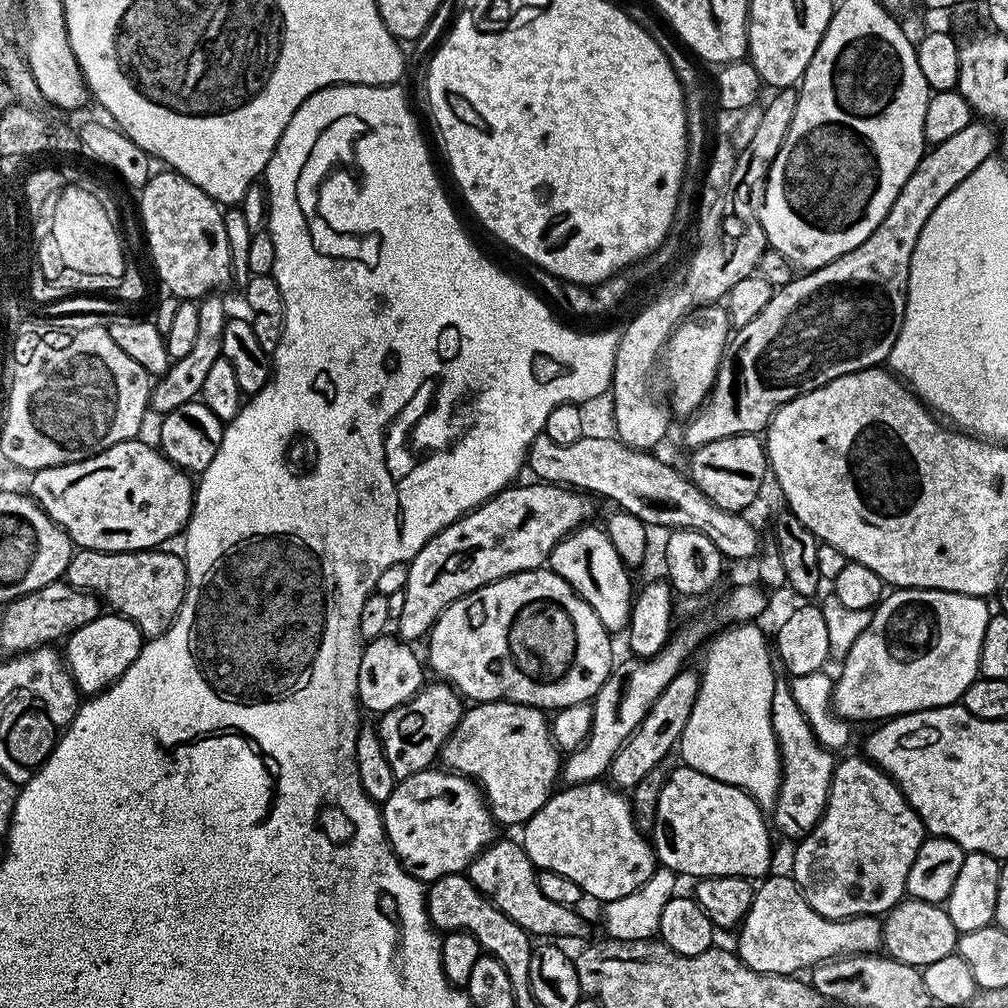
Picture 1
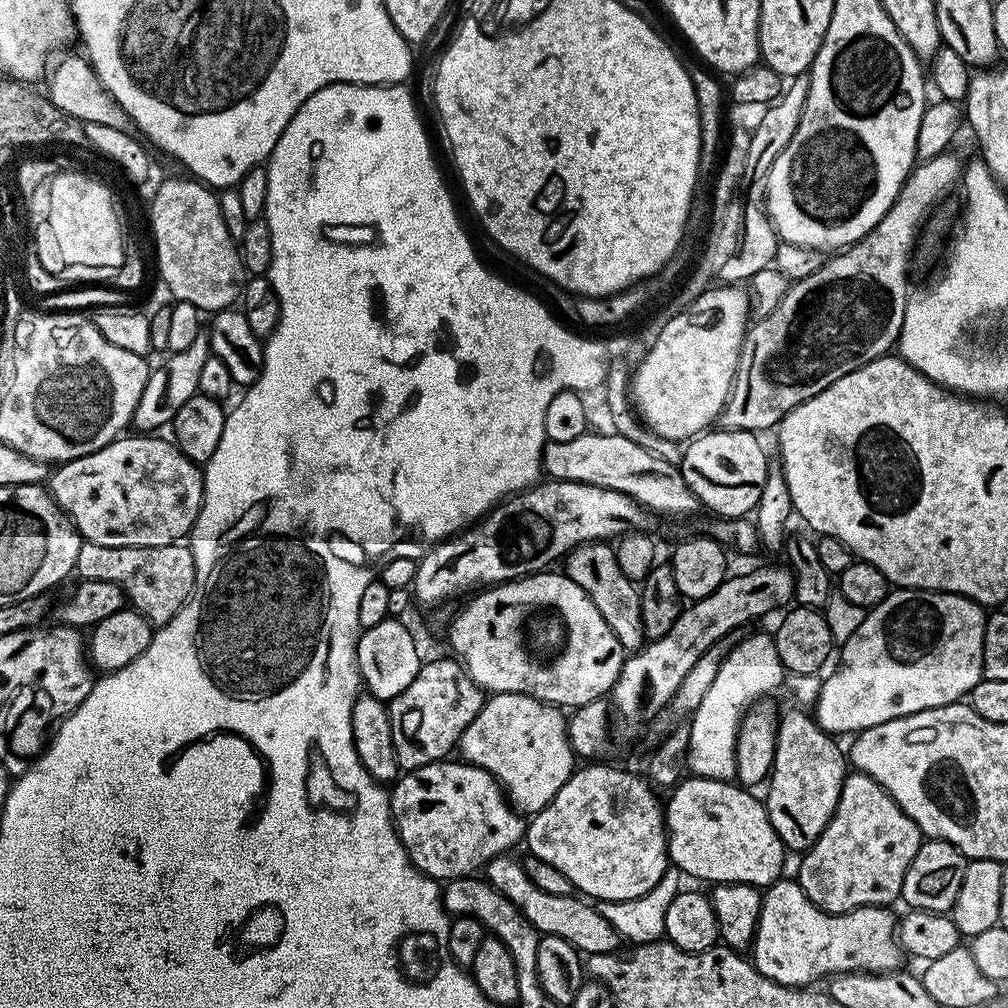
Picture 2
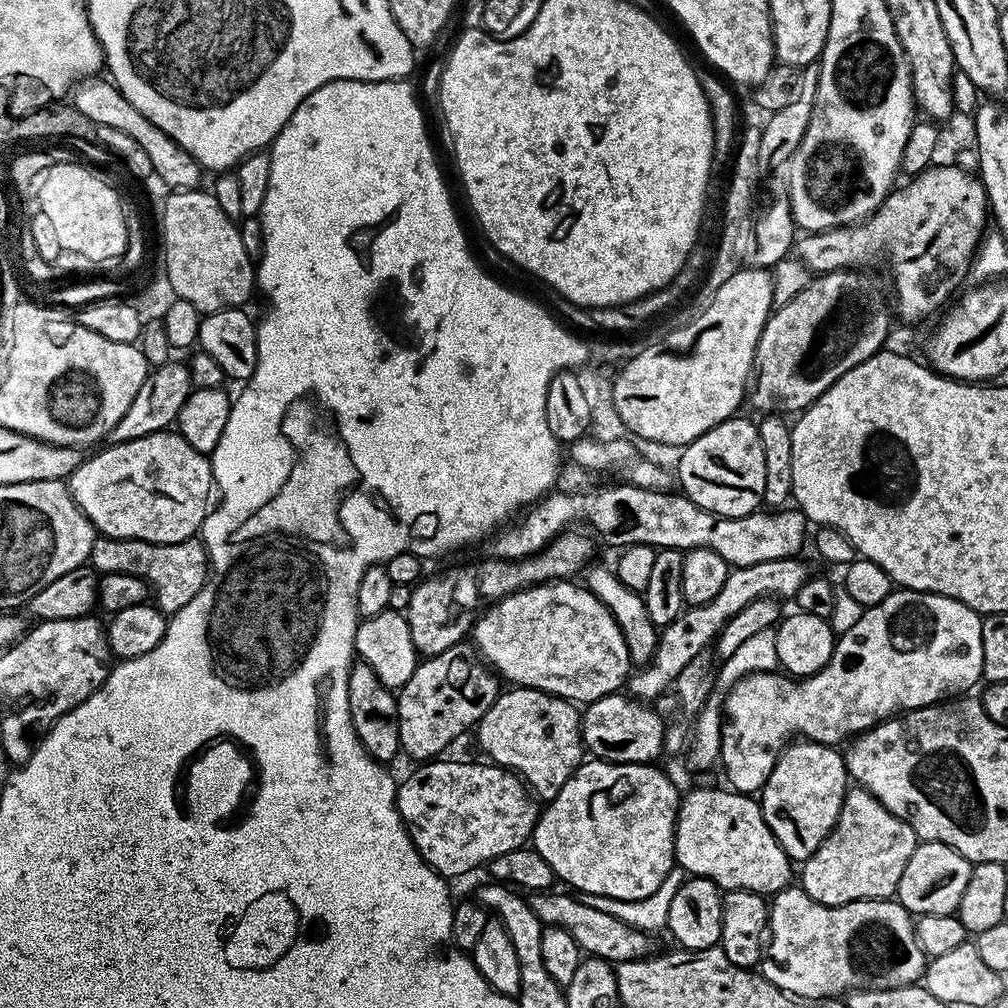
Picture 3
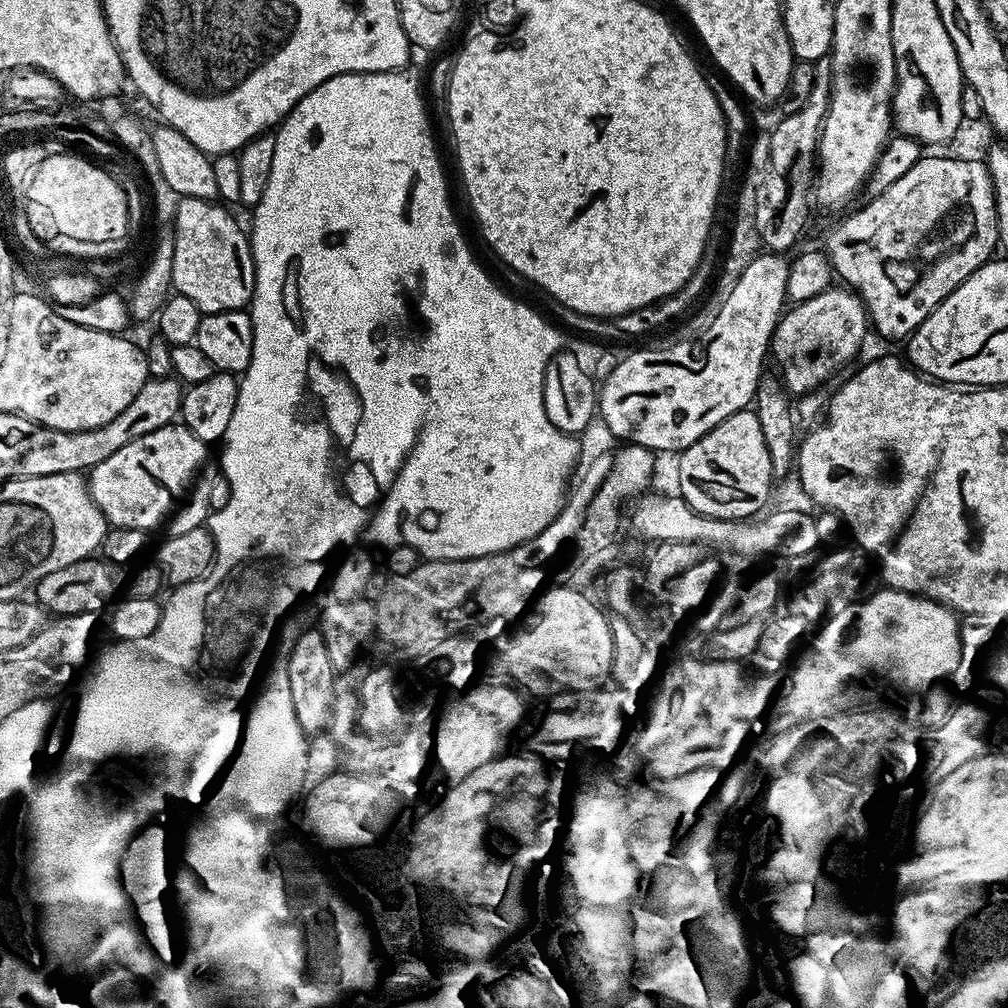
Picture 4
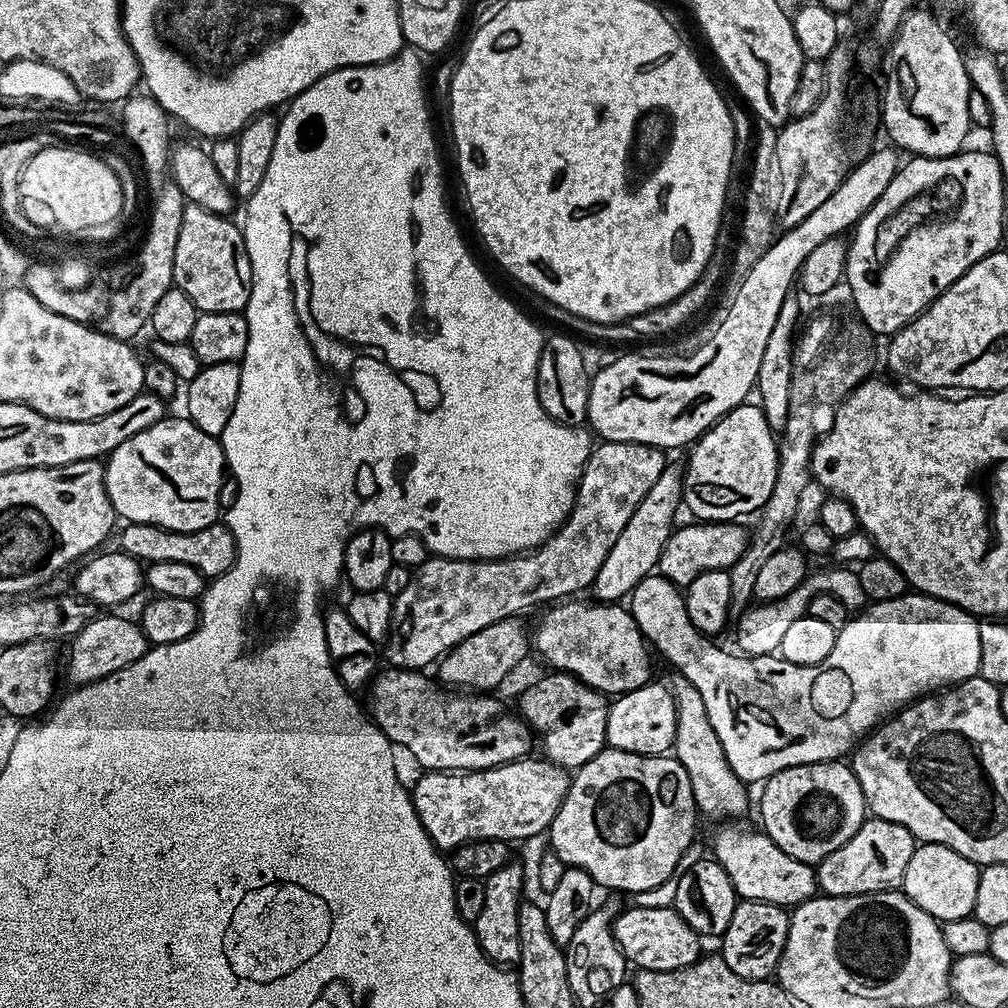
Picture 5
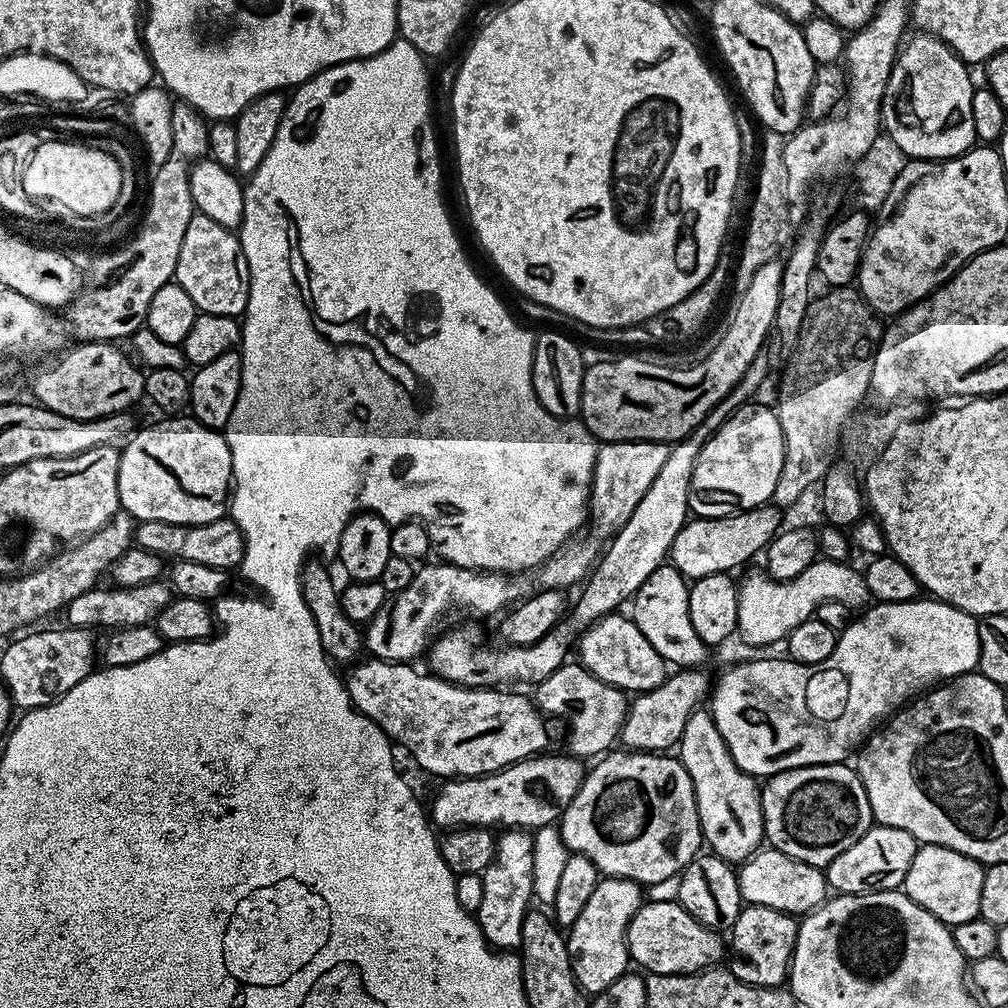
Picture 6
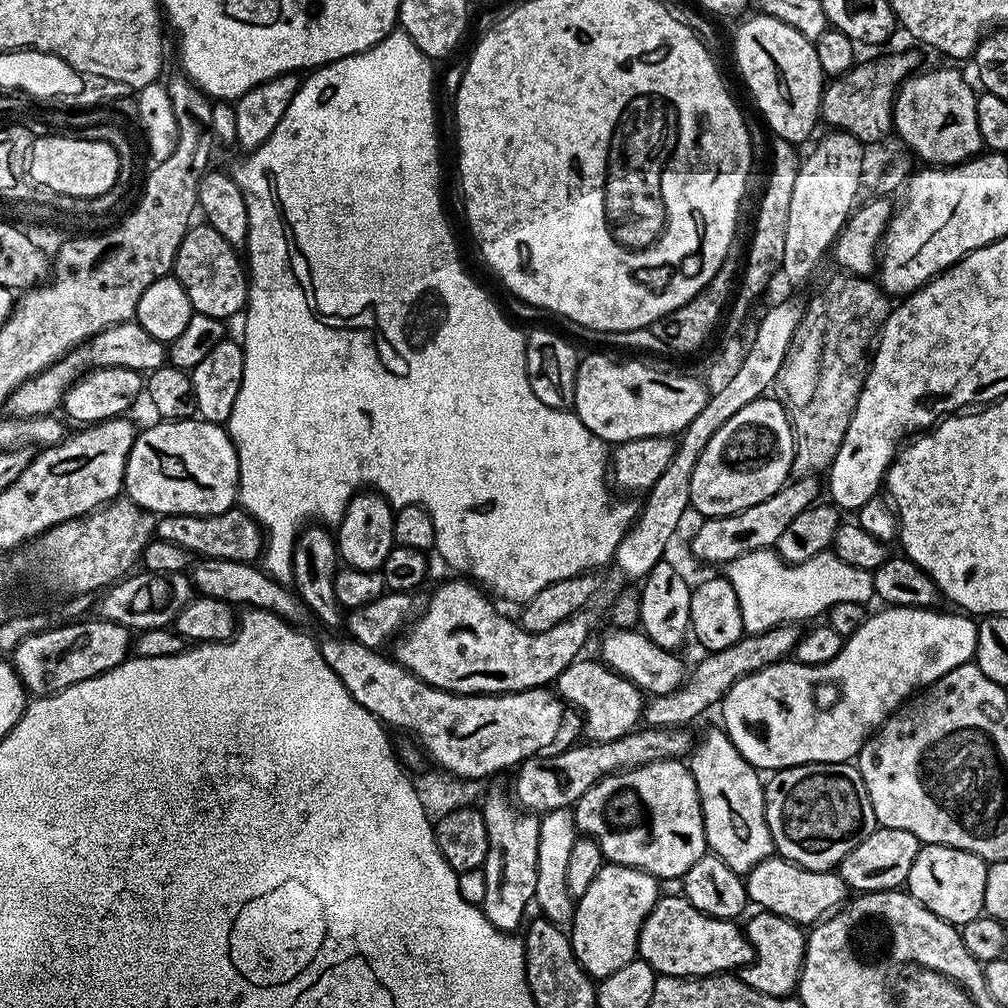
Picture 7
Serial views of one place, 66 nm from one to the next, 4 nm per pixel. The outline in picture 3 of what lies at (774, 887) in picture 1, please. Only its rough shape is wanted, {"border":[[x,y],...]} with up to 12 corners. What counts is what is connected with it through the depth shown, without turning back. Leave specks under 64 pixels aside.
{"border":[[771,897],[760,975],[806,1000],[924,975],[913,913]]}

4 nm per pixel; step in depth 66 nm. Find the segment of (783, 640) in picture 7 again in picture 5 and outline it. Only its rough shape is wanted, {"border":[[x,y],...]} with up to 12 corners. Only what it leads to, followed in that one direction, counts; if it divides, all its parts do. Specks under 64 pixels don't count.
{"border":[[667,683],[609,703],[607,747],[673,751],[678,722]]}

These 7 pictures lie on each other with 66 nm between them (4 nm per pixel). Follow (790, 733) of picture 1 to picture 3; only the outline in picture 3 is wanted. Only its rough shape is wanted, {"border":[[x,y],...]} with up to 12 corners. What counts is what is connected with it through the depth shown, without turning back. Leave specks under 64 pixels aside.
{"border":[[792,742],[758,793],[789,860],[832,832],[850,777],[828,742]]}

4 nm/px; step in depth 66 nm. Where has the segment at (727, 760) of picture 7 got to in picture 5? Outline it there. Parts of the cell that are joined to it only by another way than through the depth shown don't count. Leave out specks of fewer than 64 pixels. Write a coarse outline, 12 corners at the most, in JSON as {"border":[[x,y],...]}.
{"border":[[671,671],[674,758],[704,815],[738,818],[748,792],[702,696]]}

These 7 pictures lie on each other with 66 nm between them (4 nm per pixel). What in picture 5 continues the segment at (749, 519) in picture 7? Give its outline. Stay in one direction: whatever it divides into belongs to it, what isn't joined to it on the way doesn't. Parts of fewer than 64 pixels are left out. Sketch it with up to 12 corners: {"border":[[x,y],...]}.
{"border":[[740,522],[677,527],[659,575],[686,586],[729,570],[749,546]]}

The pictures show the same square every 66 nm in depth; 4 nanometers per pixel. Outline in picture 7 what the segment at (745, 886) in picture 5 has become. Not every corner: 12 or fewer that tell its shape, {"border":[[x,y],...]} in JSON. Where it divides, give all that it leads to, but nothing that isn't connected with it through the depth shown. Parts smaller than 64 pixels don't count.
{"border":[[779,854],[746,876],[748,899],[801,926],[845,903],[835,871]]}

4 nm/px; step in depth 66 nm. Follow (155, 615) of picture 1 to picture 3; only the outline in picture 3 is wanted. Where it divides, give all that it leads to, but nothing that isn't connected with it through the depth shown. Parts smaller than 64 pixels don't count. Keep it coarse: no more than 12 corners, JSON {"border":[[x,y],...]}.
{"border":[[97,535],[91,567],[134,574],[155,607],[182,610],[208,581],[208,551]]}

